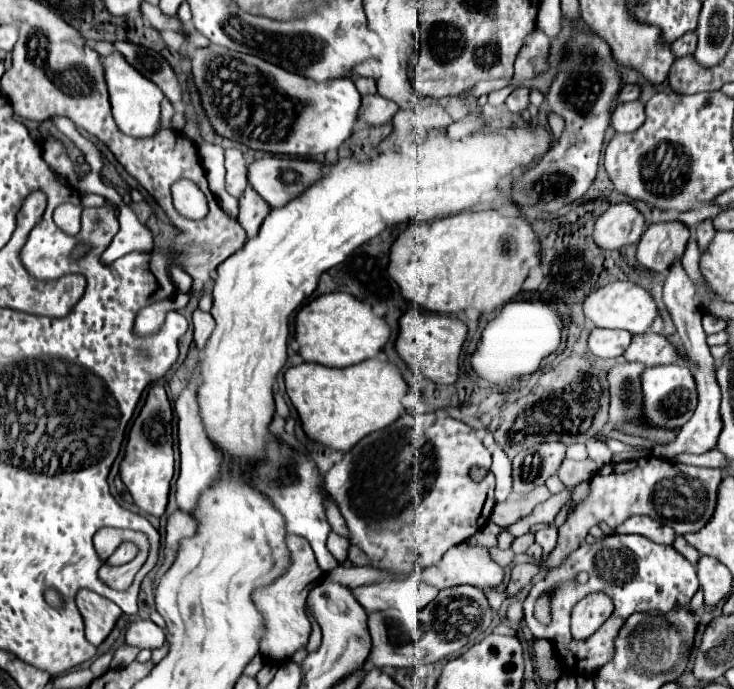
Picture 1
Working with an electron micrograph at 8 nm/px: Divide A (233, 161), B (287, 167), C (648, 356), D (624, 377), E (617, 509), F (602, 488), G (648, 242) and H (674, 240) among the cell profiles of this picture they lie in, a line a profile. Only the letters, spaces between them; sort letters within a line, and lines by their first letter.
A
B
C
D
E F
G H

